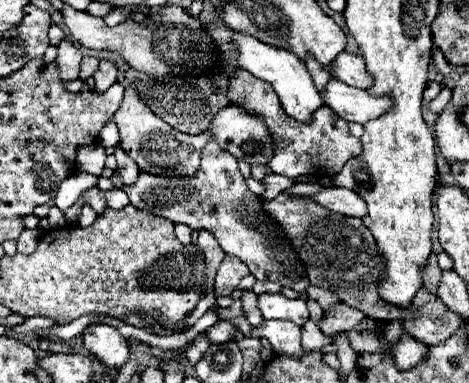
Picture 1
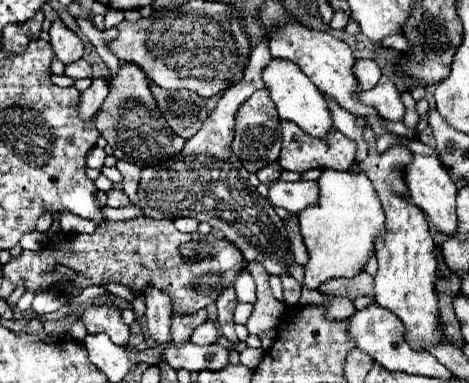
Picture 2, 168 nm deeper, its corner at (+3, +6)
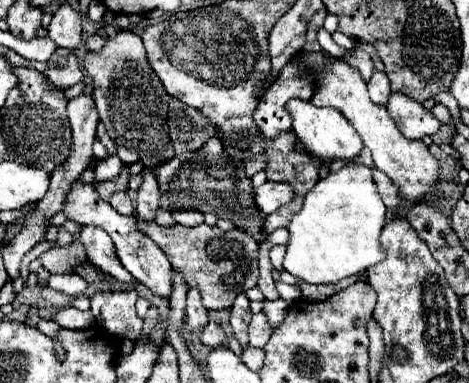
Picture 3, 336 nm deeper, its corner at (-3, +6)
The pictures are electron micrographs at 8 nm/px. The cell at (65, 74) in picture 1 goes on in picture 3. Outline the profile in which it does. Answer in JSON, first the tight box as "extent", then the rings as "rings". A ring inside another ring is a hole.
{"extent":[49,4,83,50],"rings":[[[63,4],[49,24],[49,38],[59,46],[67,50],[75,50],[83,44],[83,30],[81,30],[81,16],[69,6]]]}

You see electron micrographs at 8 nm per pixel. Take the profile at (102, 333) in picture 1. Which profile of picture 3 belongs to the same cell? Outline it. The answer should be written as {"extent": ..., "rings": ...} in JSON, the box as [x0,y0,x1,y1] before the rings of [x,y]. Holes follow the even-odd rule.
{"extent":[91,292,143,340],"rings":[[[97,292],[91,296],[91,312],[103,330],[117,338],[137,340],[143,320],[135,312],[137,292]]]}

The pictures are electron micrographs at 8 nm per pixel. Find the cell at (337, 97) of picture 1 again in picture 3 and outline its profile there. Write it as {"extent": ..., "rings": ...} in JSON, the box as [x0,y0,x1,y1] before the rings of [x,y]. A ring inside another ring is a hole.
{"extent":[387,92,439,140],"rings":[[[391,92],[391,98],[387,100],[387,110],[399,130],[411,140],[421,140],[423,136],[431,136],[439,130],[439,120],[405,94]]]}

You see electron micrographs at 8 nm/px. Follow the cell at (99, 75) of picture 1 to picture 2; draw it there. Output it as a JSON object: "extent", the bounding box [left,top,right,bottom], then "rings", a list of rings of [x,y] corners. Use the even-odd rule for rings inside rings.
{"extent":[79,78,109,122],"rings":[[[103,78],[93,80],[93,84],[81,92],[81,100],[79,100],[79,118],[83,122],[89,122],[93,118],[93,114],[101,108],[101,102],[107,98],[109,94],[109,84]]]}

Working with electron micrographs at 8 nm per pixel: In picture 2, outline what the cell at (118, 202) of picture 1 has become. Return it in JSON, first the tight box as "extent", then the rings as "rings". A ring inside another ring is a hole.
{"extent":[107,188,129,208],"rings":[[[113,188],[113,190],[109,190],[107,192],[107,206],[111,206],[111,208],[123,208],[123,206],[129,206],[129,198],[125,198],[125,192],[123,190],[117,190],[117,188]]]}

